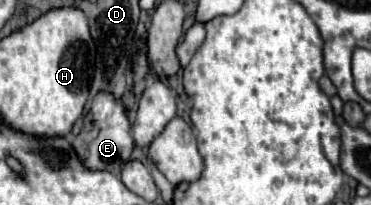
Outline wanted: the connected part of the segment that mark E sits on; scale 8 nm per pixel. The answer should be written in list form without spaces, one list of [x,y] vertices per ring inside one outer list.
[[[106,91],[96,93],[90,111],[82,119],[82,129],[76,135],[76,139],[72,141],[72,145],[86,167],[118,173],[124,167],[124,163],[130,159],[130,153],[134,149],[134,141],[130,135],[128,109],[124,107],[124,103],[118,97],[114,97],[112,93],[106,93]]]

